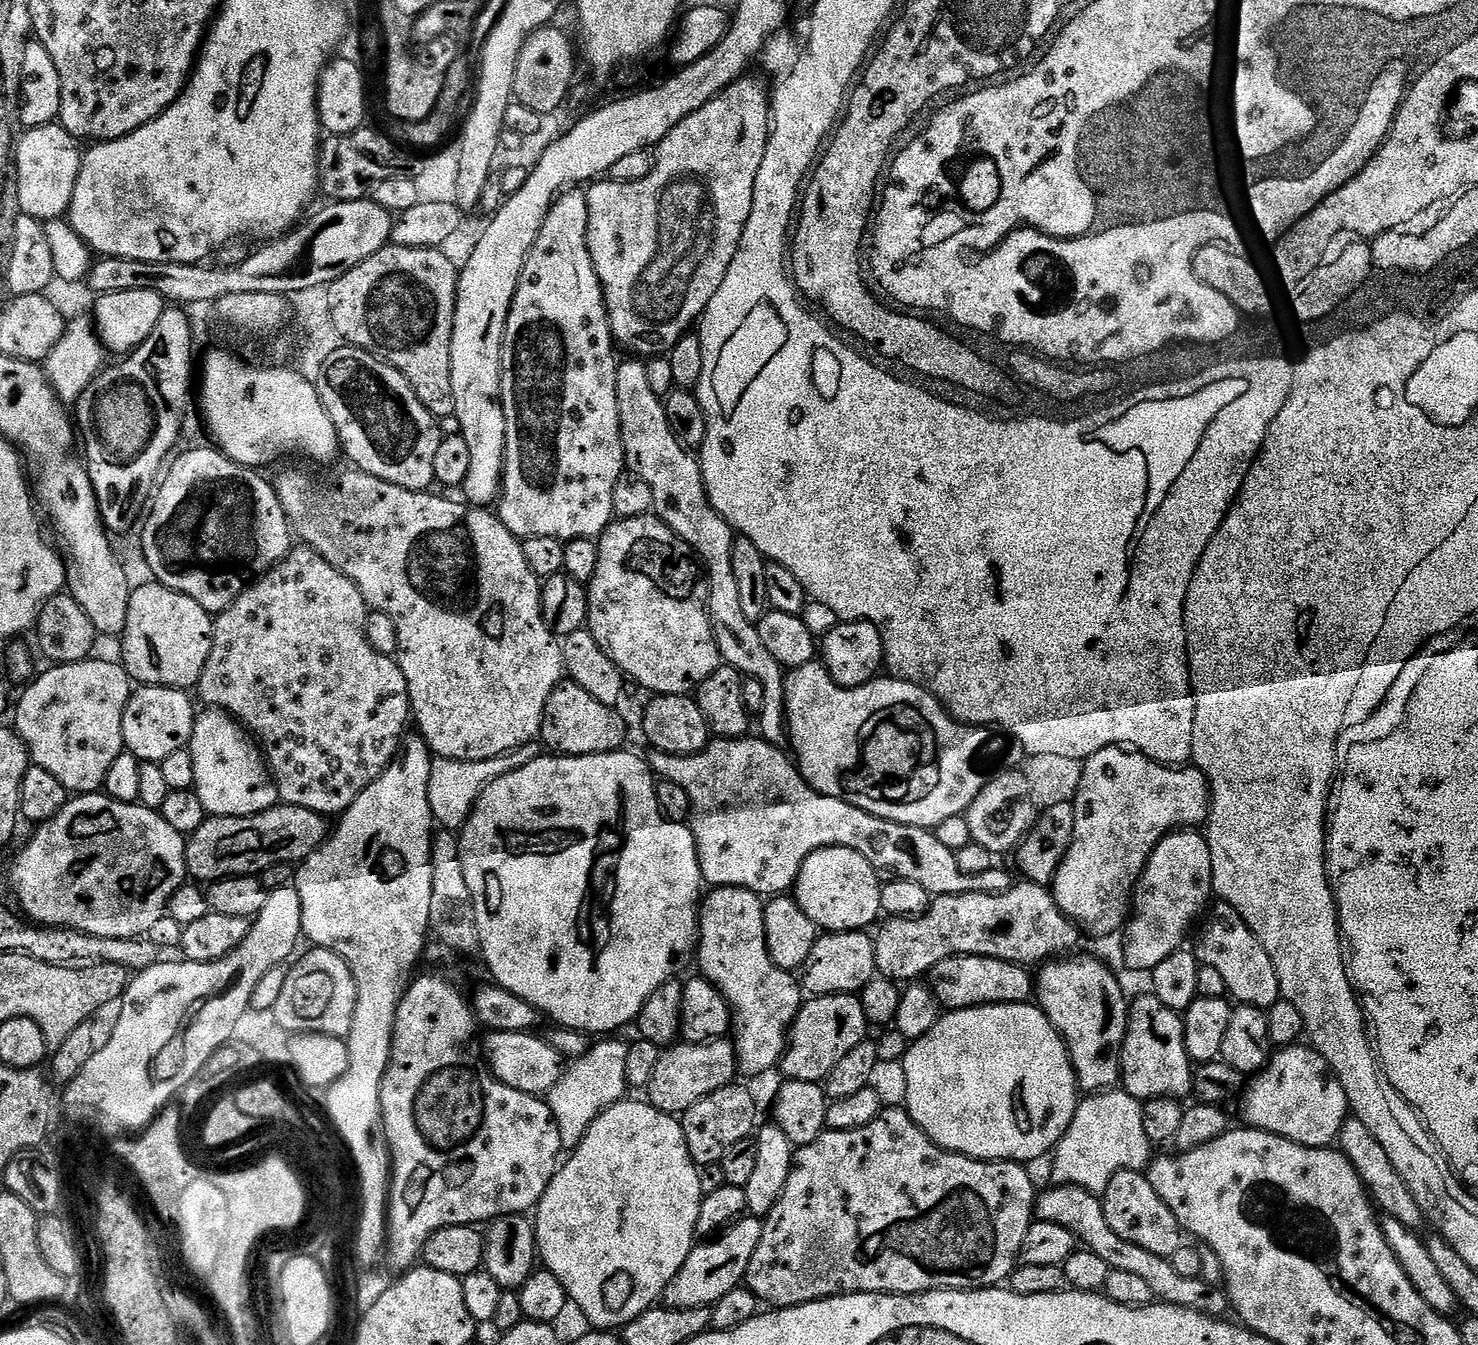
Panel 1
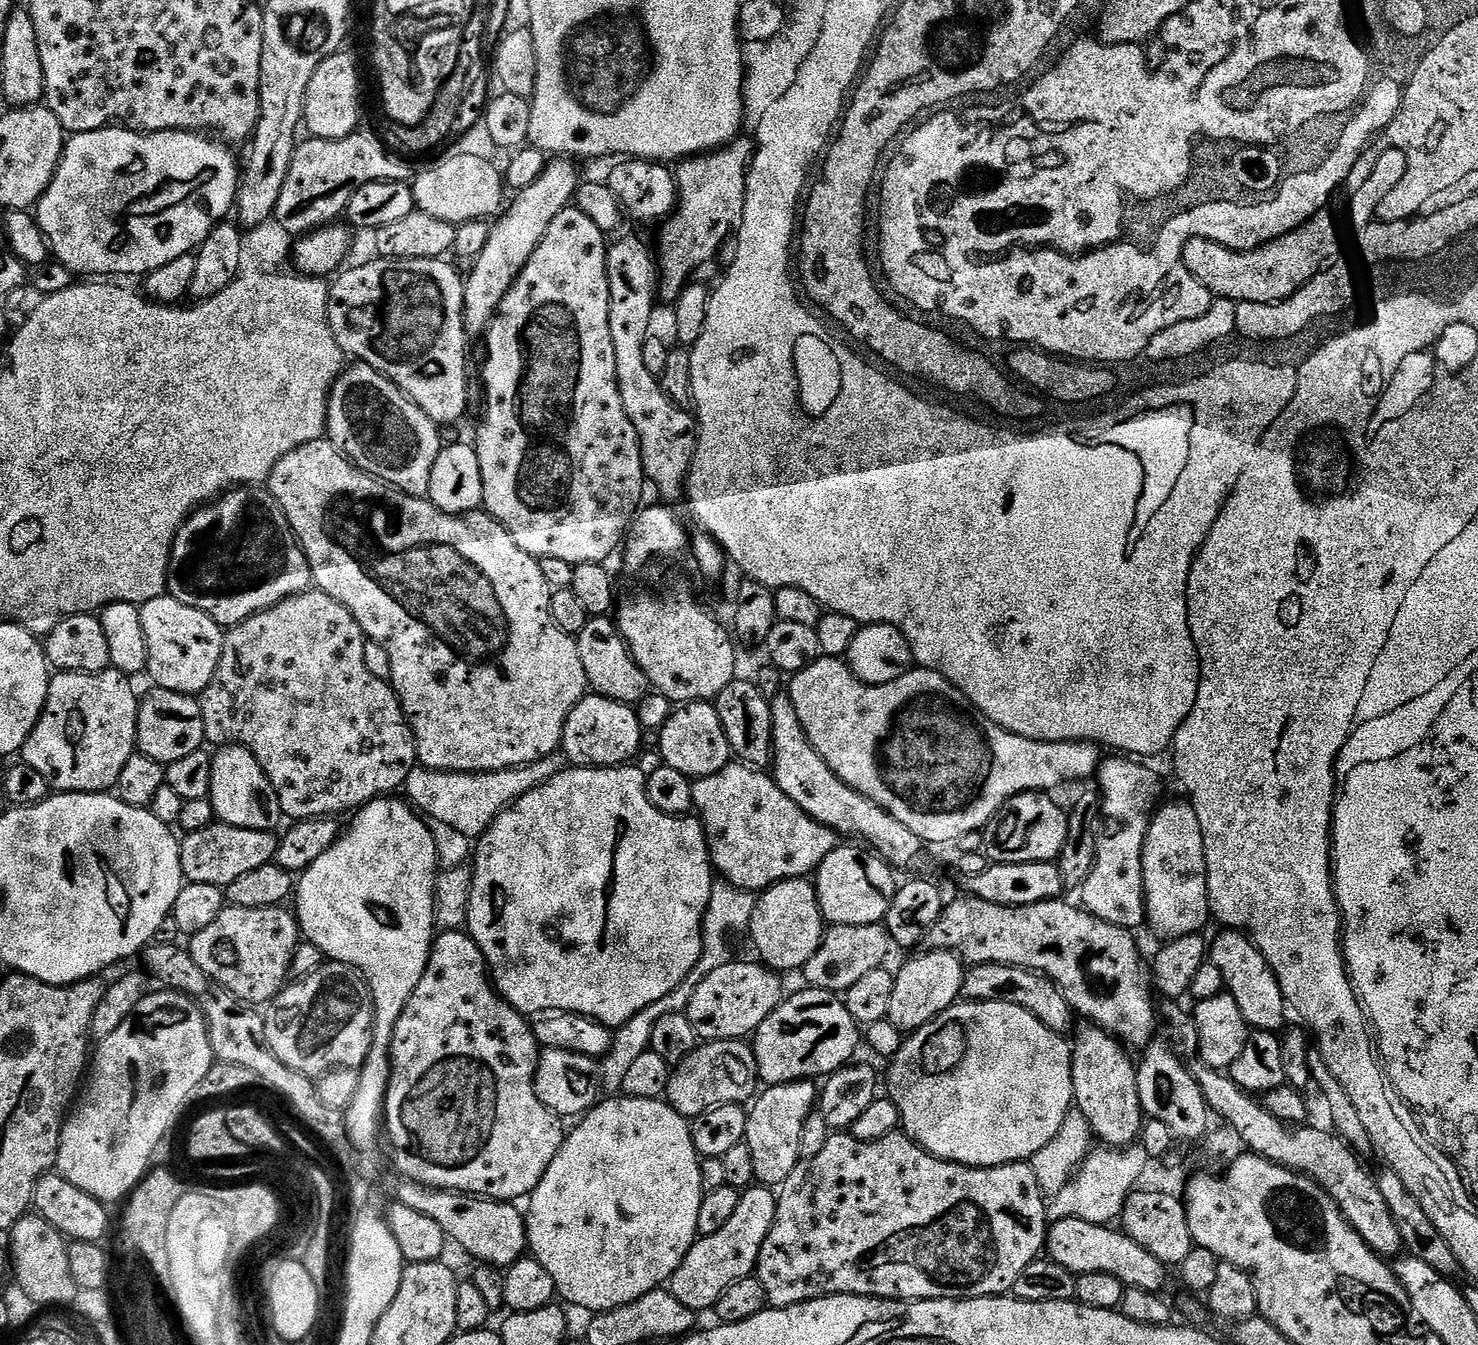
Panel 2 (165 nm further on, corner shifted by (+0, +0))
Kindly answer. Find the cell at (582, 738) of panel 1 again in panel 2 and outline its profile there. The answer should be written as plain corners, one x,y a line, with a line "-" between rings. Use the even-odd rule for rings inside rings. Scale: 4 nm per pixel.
586,694
580,699
578,706
570,710
570,718
566,718
560,748
569,765
581,768
614,768
627,765
631,761
628,759
640,748
640,734
642,735
642,727
637,716
637,709
633,705
614,702
605,696

